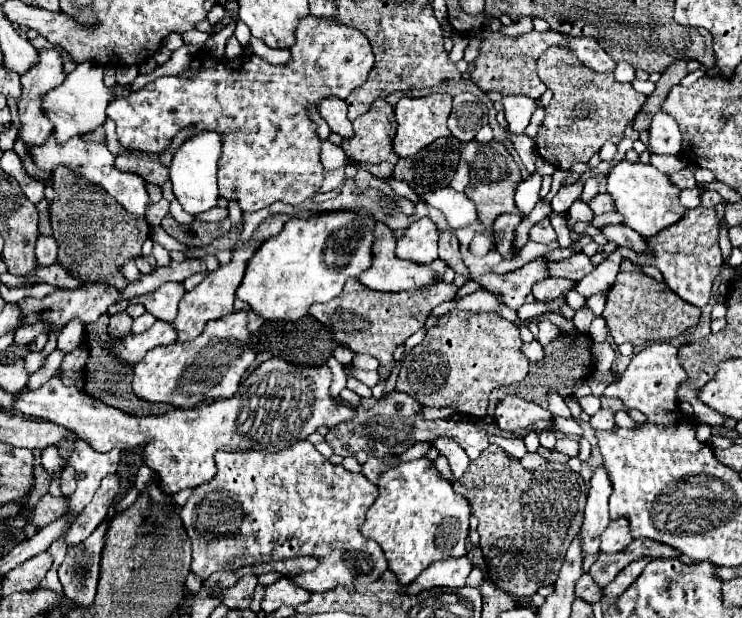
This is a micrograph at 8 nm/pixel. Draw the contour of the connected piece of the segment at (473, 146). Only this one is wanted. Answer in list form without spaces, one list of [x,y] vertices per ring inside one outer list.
[[[471,140],[461,146],[461,156],[469,162],[471,170],[471,184],[465,194],[477,204],[477,210],[481,212],[481,224],[485,228],[491,228],[495,218],[501,214],[521,214],[521,210],[515,206],[515,188],[521,182],[521,170],[501,142],[491,140],[489,144],[479,144],[477,140]]]

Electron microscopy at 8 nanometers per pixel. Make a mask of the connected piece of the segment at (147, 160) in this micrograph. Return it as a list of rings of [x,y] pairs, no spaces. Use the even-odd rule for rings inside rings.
[[[121,150],[117,156],[117,168],[137,172],[143,180],[161,186],[169,180],[169,168],[161,164],[159,154],[155,152],[141,152],[141,150]]]

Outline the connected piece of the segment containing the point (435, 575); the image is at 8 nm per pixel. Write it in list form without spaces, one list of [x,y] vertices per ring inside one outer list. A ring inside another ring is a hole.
[[[467,556],[439,560],[437,564],[431,564],[421,576],[417,576],[417,580],[413,580],[409,592],[417,594],[417,592],[433,588],[433,586],[461,588],[461,586],[465,586],[465,580],[467,580],[471,568],[473,566]]]

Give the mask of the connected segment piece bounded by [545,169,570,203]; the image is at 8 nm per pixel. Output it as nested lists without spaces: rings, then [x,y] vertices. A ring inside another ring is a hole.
[[[557,169],[552,175],[552,186],[550,192],[546,195],[545,201],[551,203],[553,197],[557,194],[560,189],[561,182],[566,179],[569,175],[569,170]]]

